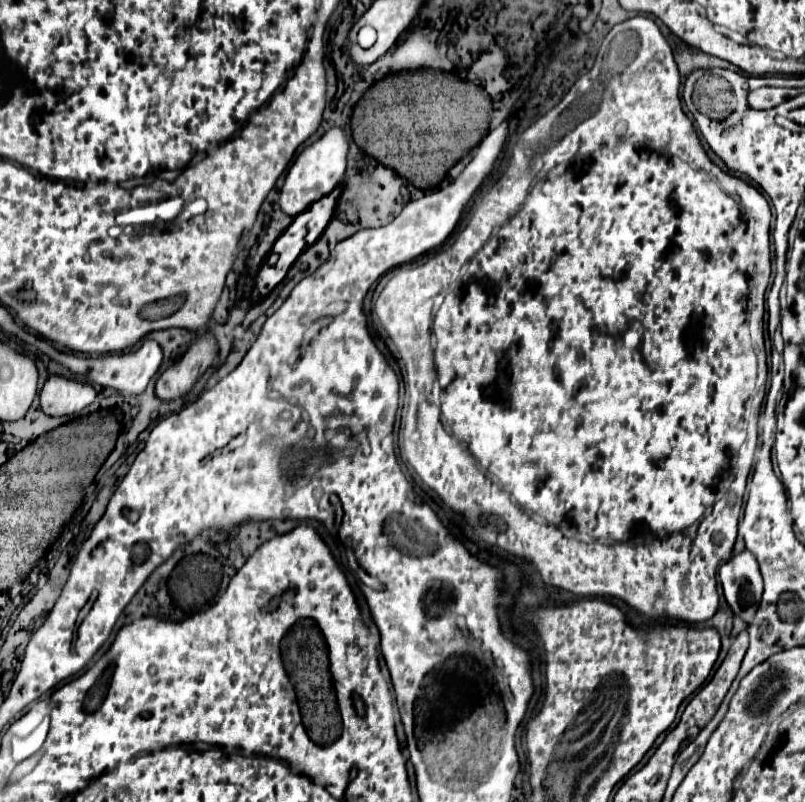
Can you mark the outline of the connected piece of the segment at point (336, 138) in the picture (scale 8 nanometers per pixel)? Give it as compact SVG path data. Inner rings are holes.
M331 126L317 142L307 146L297 156L297 160L293 162L293 166L289 168L289 172L285 176L285 184L281 188L281 198L279 198L281 210L289 216L297 216L305 208L309 208L309 204L327 196L341 182L341 178L345 174L347 152L349 152L349 140L345 136L343 126Z

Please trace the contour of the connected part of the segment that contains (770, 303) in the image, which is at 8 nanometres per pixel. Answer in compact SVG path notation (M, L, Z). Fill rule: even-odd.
M776 281L773 283L771 290L767 294L766 303L769 313L769 319L767 320L767 324L769 324L769 336L773 338L773 334L775 334L775 330L777 330L777 320L779 320L779 293L781 290L783 283L777 283Z

